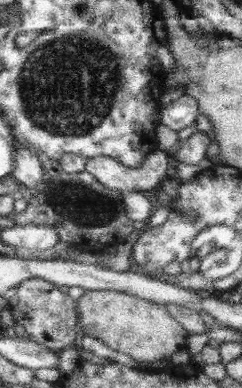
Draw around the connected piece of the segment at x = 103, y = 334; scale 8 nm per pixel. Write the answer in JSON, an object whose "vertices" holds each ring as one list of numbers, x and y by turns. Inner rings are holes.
{"vertices":[[85,290,77,300,81,335,90,334,112,349,128,354,136,361,162,361,172,353,186,349,189,332,170,314,166,304,148,301,119,291]]}

